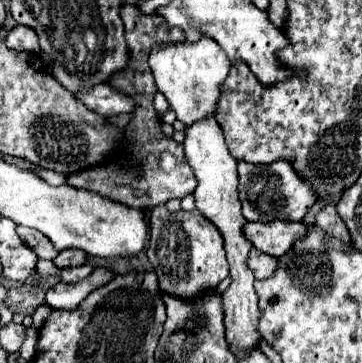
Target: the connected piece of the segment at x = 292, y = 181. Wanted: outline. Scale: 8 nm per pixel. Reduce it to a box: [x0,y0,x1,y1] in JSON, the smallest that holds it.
[238,160,316,222]

